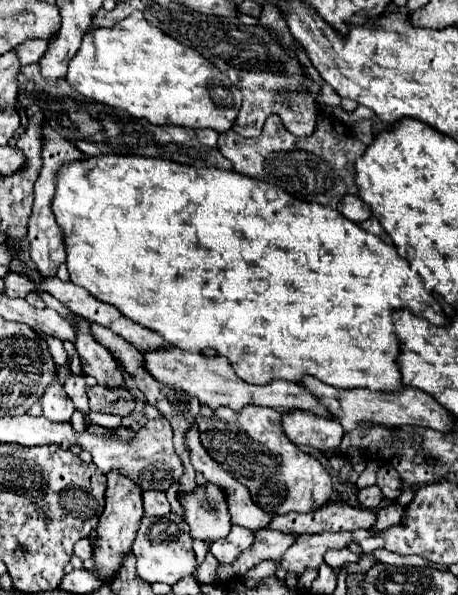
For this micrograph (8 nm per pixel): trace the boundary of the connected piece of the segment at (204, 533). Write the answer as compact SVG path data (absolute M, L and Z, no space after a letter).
M209 483L207 489L197 487L193 493L179 497L181 507L185 509L185 521L191 527L193 539L221 539L229 535L231 521L227 513L227 503L223 491Z

